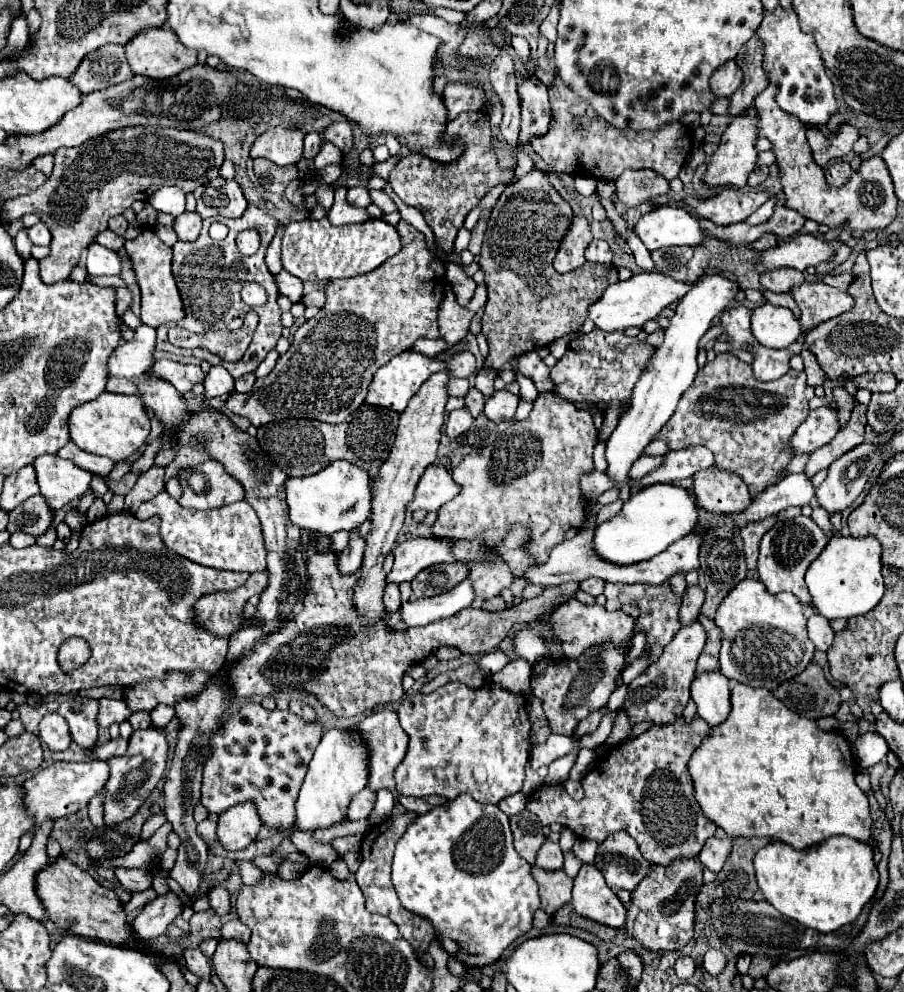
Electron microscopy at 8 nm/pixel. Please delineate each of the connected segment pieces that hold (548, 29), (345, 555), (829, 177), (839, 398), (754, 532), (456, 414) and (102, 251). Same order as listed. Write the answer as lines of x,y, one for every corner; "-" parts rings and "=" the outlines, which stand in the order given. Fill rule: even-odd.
558,2
554,4
552,14
548,14
548,16
544,18
544,22
540,24
540,34
554,42
554,40
556,40
556,24
558,24
=
358,528
350,530
350,542
338,554
338,566
340,566
340,572
342,574
356,572
360,568
362,558
364,558
364,548
366,548
366,540
358,534
=
838,160
836,164
832,164
830,168
824,170
824,174
826,174
826,184
830,184
830,186
844,186
844,184
848,182
848,178
852,176
852,172
854,172
854,170
850,168
848,162
=
834,386
832,394
834,394
834,402
838,404
840,426
844,426
850,420
850,412
854,408
854,396
846,388
842,388
842,386
=
778,514
776,516
768,516
760,522
748,522
740,528
740,534
742,534
742,540
744,540
744,552
746,552
746,562
748,562
748,568
754,570
756,568
756,560
758,560
758,550
760,550
760,540
762,536
776,524
778,520
=
464,406
464,408
458,408
458,410
450,412
450,416
448,416
446,434
448,434
450,438
456,438
456,436
464,434
464,432
472,426
472,422
474,422
474,416
468,412
468,408
466,408
466,406
=
92,242
92,246
88,246
86,266
88,266
90,276
120,274
120,258
118,258
118,254
104,248
104,246
100,246
98,242

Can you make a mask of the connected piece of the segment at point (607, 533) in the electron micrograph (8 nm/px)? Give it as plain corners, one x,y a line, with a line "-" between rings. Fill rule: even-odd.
652,484
636,492
614,518
606,520
596,528
594,552
600,560
610,564
618,566
636,564
660,554
672,542
692,532
694,526
696,526
694,494
674,484

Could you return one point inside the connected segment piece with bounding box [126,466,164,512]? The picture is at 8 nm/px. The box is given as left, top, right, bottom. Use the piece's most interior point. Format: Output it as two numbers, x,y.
150,483

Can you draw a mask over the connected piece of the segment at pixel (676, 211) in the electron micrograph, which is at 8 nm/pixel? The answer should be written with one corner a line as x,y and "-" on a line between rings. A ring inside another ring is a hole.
660,206
644,214
634,224
634,230
652,252
664,246
698,246
704,240
704,228
700,222
700,218
684,208

